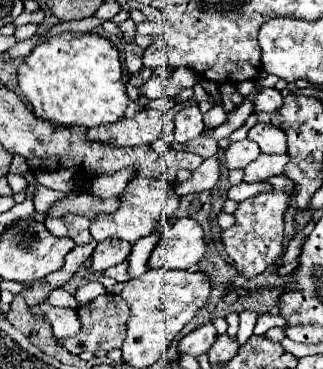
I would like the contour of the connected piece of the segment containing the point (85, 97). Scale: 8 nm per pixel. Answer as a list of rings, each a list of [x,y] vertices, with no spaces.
[[[61,33],[57,37],[39,43],[19,67],[19,87],[25,93],[27,101],[31,103],[35,117],[65,127],[83,125],[91,129],[97,125],[121,121],[125,117],[125,109],[129,103],[123,83],[123,67],[119,61],[119,51],[109,39],[95,33]]]

